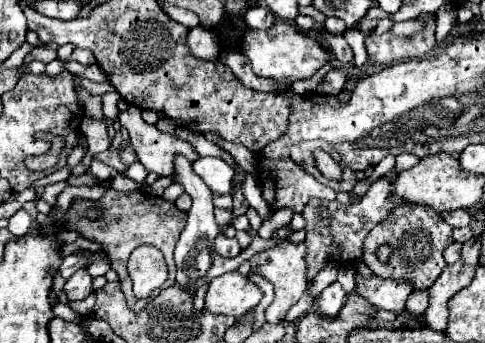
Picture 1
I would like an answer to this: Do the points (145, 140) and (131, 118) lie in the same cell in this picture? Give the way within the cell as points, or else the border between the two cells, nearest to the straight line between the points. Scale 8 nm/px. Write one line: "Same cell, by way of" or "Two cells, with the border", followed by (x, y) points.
Same cell, by way of (141, 129)

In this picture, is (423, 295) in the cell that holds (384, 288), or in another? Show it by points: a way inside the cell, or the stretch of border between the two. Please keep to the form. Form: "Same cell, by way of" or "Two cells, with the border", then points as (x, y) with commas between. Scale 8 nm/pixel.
Two cells, with the border (405, 312), (408, 297), (414, 292), (414, 290)

